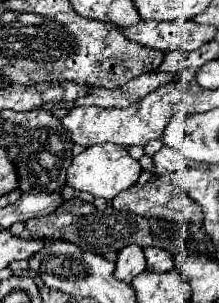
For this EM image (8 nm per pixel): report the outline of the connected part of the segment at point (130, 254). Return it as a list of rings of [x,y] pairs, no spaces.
[[[130,244],[118,252],[116,270],[114,270],[116,280],[132,282],[132,278],[142,274],[144,270],[146,270],[146,260],[144,260],[144,252],[140,246]]]

